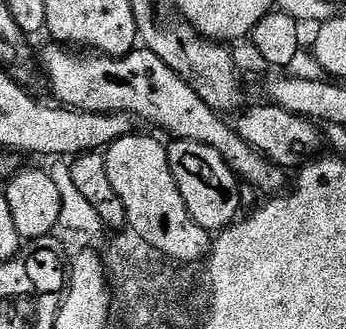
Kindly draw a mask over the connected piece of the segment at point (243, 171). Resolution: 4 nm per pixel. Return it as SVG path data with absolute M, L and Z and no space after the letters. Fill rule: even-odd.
M51 44L43 54L41 70L47 73L51 90L63 101L60 103L64 107L85 110L88 114L130 114L140 123L148 122L172 134L172 139L184 138L209 144L209 148L217 148L217 152L221 152L236 178L246 185L248 182L263 196L278 195L288 185L289 178L283 175L286 174L284 167L274 166L268 158L245 144L226 117L211 110L209 104L205 104L205 100L201 100L201 96L197 96L197 92L193 92L193 88L189 88L189 84L185 84L185 80L181 80L181 76L177 76L169 64L165 64L165 60L161 60L161 56L146 48L136 48L123 58L108 58L88 56L83 52L72 52L59 44Z

